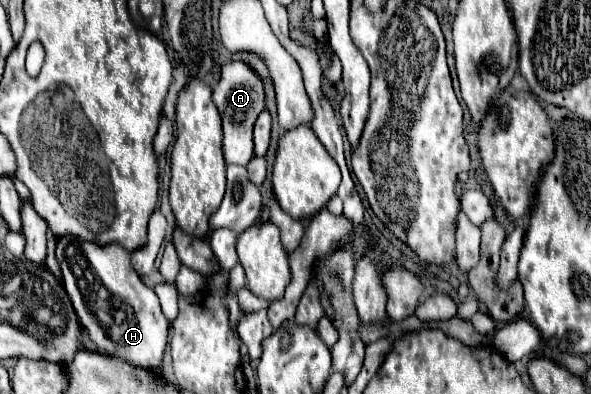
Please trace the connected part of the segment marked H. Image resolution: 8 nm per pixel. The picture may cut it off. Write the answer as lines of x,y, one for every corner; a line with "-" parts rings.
63,236
57,240
57,260
81,328
97,348
107,352
107,356
127,360
131,366
159,374
167,346
169,320
161,312
155,292
147,288
133,270
129,252
119,244
99,246
75,236

